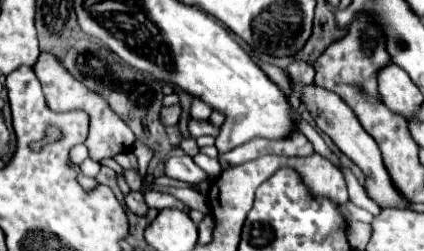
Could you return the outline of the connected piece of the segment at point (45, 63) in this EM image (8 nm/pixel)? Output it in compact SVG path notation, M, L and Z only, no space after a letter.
M41 53L39 61L35 63L35 73L43 85L43 95L45 101L49 105L49 109L53 109L55 113L67 113L73 109L81 109L89 115L89 135L85 139L85 147L89 149L89 157L93 161L103 161L103 159L113 159L117 153L129 151L133 147L135 135L133 131L109 109L109 105L97 95L91 93L89 89L85 89L83 83L79 83L63 65L61 61L57 61L53 55L49 53Z

